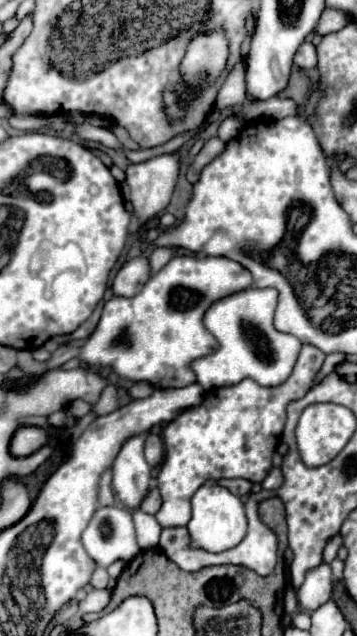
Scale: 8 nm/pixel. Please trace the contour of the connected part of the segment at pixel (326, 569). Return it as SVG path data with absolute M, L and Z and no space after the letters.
M321 563L319 567L307 571L305 581L295 593L295 599L303 611L311 613L331 599L331 591L333 591L331 567L327 563Z

